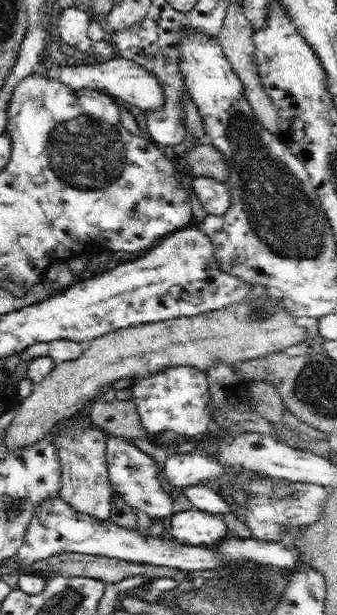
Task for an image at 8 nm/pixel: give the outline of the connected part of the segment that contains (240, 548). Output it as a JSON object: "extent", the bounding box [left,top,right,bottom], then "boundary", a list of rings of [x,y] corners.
{"extent":[16,496,301,572],"boundary":[[[60,496],[47,498],[35,510],[33,520],[29,522],[25,532],[24,544],[19,548],[16,564],[20,568],[33,566],[39,560],[47,560],[51,555],[66,552],[80,552],[83,555],[99,555],[131,561],[134,563],[168,566],[182,571],[210,570],[233,564],[239,561],[253,561],[265,566],[271,566],[280,571],[292,572],[301,563],[299,551],[287,540],[275,542],[260,542],[250,539],[241,539],[237,535],[228,536],[213,547],[190,547],[181,545],[177,540],[168,540],[160,536],[150,538],[149,533],[142,534],[135,529],[120,527],[110,520],[99,520],[91,515],[73,510]]]}

